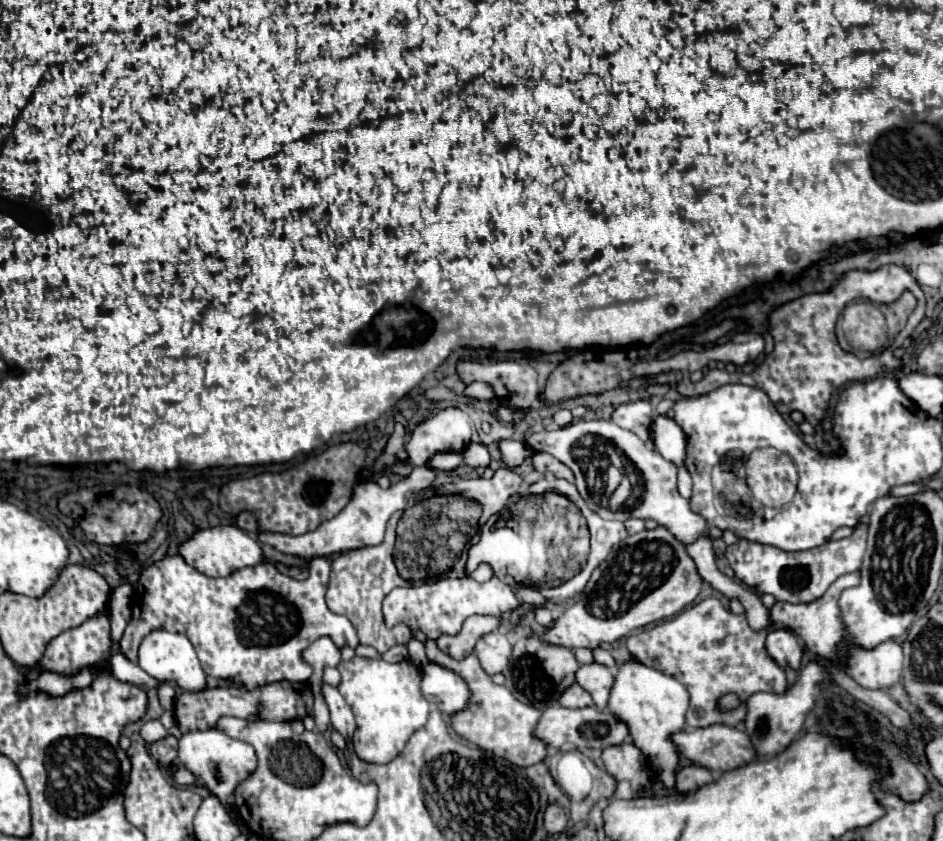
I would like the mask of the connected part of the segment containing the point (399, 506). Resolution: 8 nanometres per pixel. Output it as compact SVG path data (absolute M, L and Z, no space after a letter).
M431 466L413 468L413 472L407 478L401 478L397 484L391 484L387 490L379 488L379 484L375 484L375 482L367 482L367 480L359 482L357 488L353 490L353 500L333 520L327 520L317 530L307 532L303 536L281 536L281 534L263 532L263 534L259 534L259 540L263 544L275 546L283 554L293 554L293 556L299 556L305 560L311 560L313 556L333 556L339 552L381 544L383 530L385 530L389 518L393 516L393 512L405 510L409 496L417 494L419 490L429 488L433 484L433 480L437 478L437 474L439 474L439 470L435 470Z

